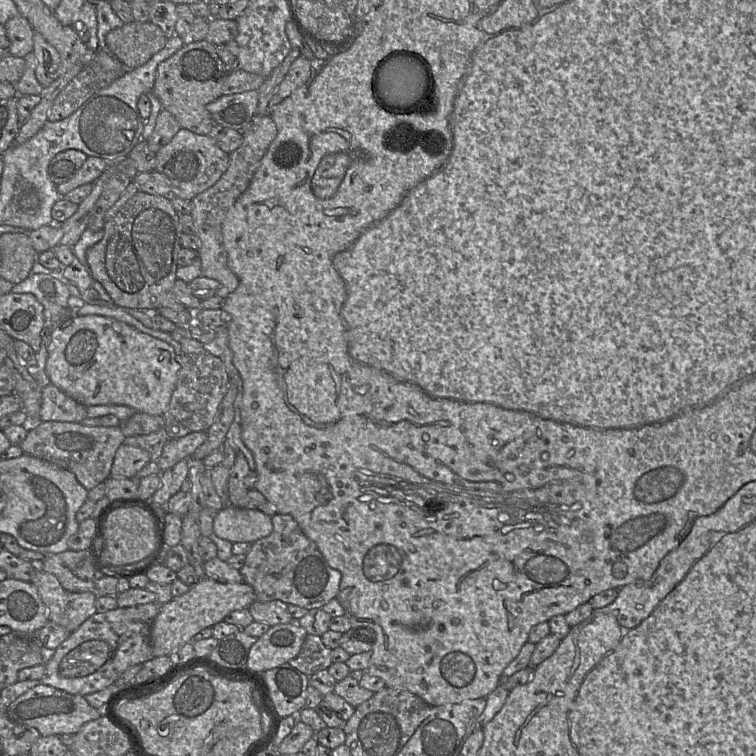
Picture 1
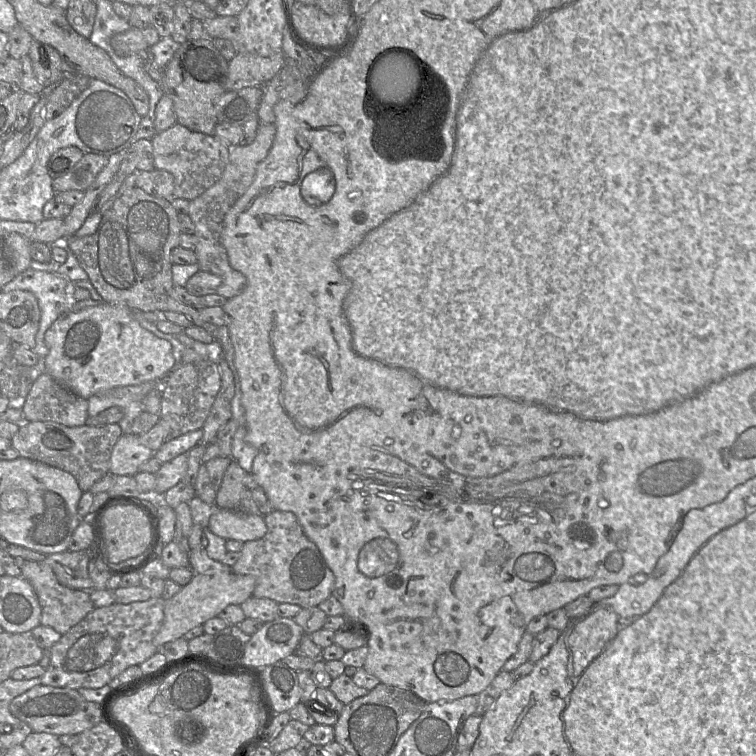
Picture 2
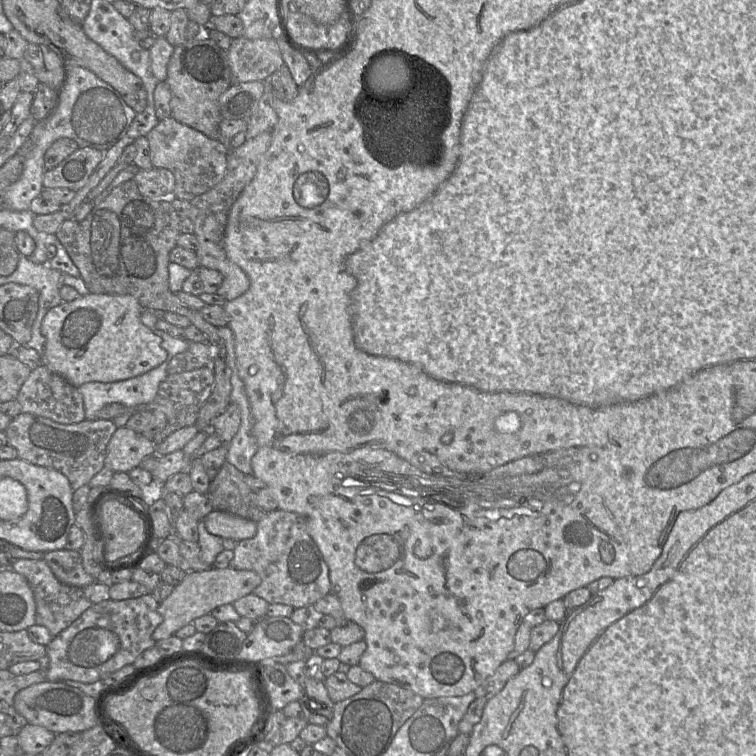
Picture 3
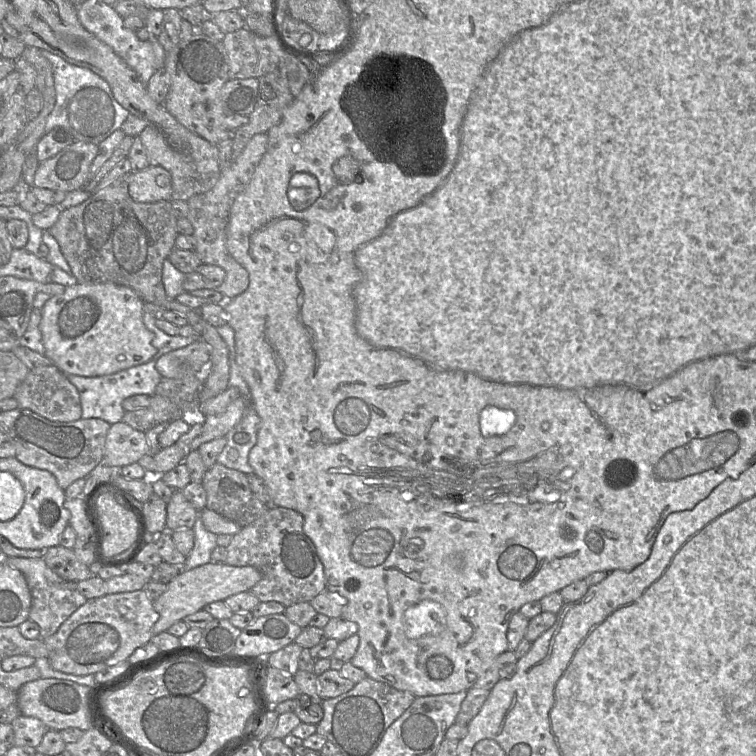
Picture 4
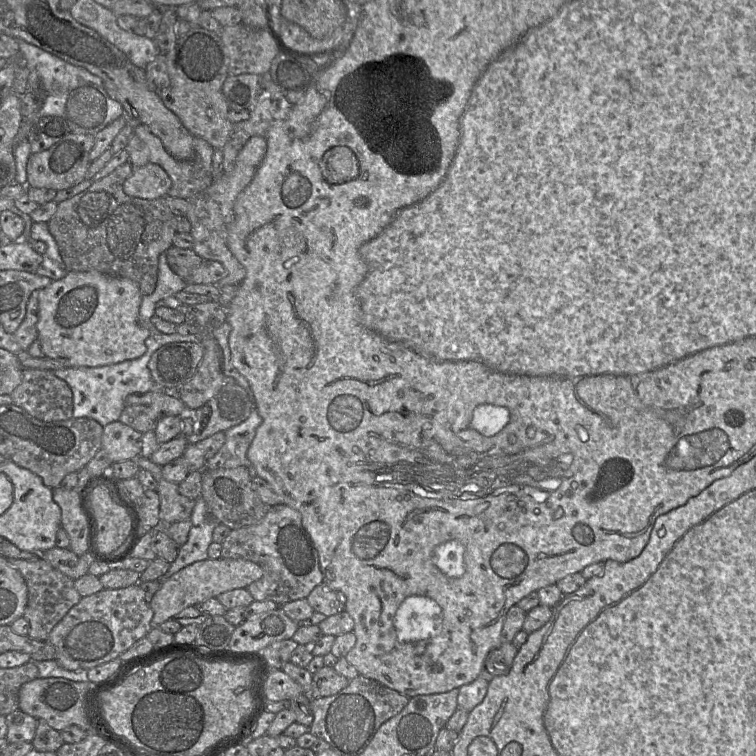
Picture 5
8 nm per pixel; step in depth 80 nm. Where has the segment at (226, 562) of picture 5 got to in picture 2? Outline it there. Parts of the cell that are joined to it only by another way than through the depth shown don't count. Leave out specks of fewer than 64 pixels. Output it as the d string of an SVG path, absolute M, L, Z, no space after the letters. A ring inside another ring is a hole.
M232 571L221 574L194 574L191 581L177 594L164 602L164 621L154 637L157 651L164 644L184 637L191 629L217 617L229 605L241 605L253 596L256 579L251 575L239 575Z

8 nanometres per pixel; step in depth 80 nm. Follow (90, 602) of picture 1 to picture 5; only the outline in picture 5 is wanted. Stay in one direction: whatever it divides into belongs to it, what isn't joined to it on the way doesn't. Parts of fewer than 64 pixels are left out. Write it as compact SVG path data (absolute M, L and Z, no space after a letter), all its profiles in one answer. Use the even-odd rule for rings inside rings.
M41 555L31 560L6 559L12 568L21 573L27 585L27 604L22 617L29 622L28 637L46 641L53 627L82 598L74 586L74 580L53 568Z

